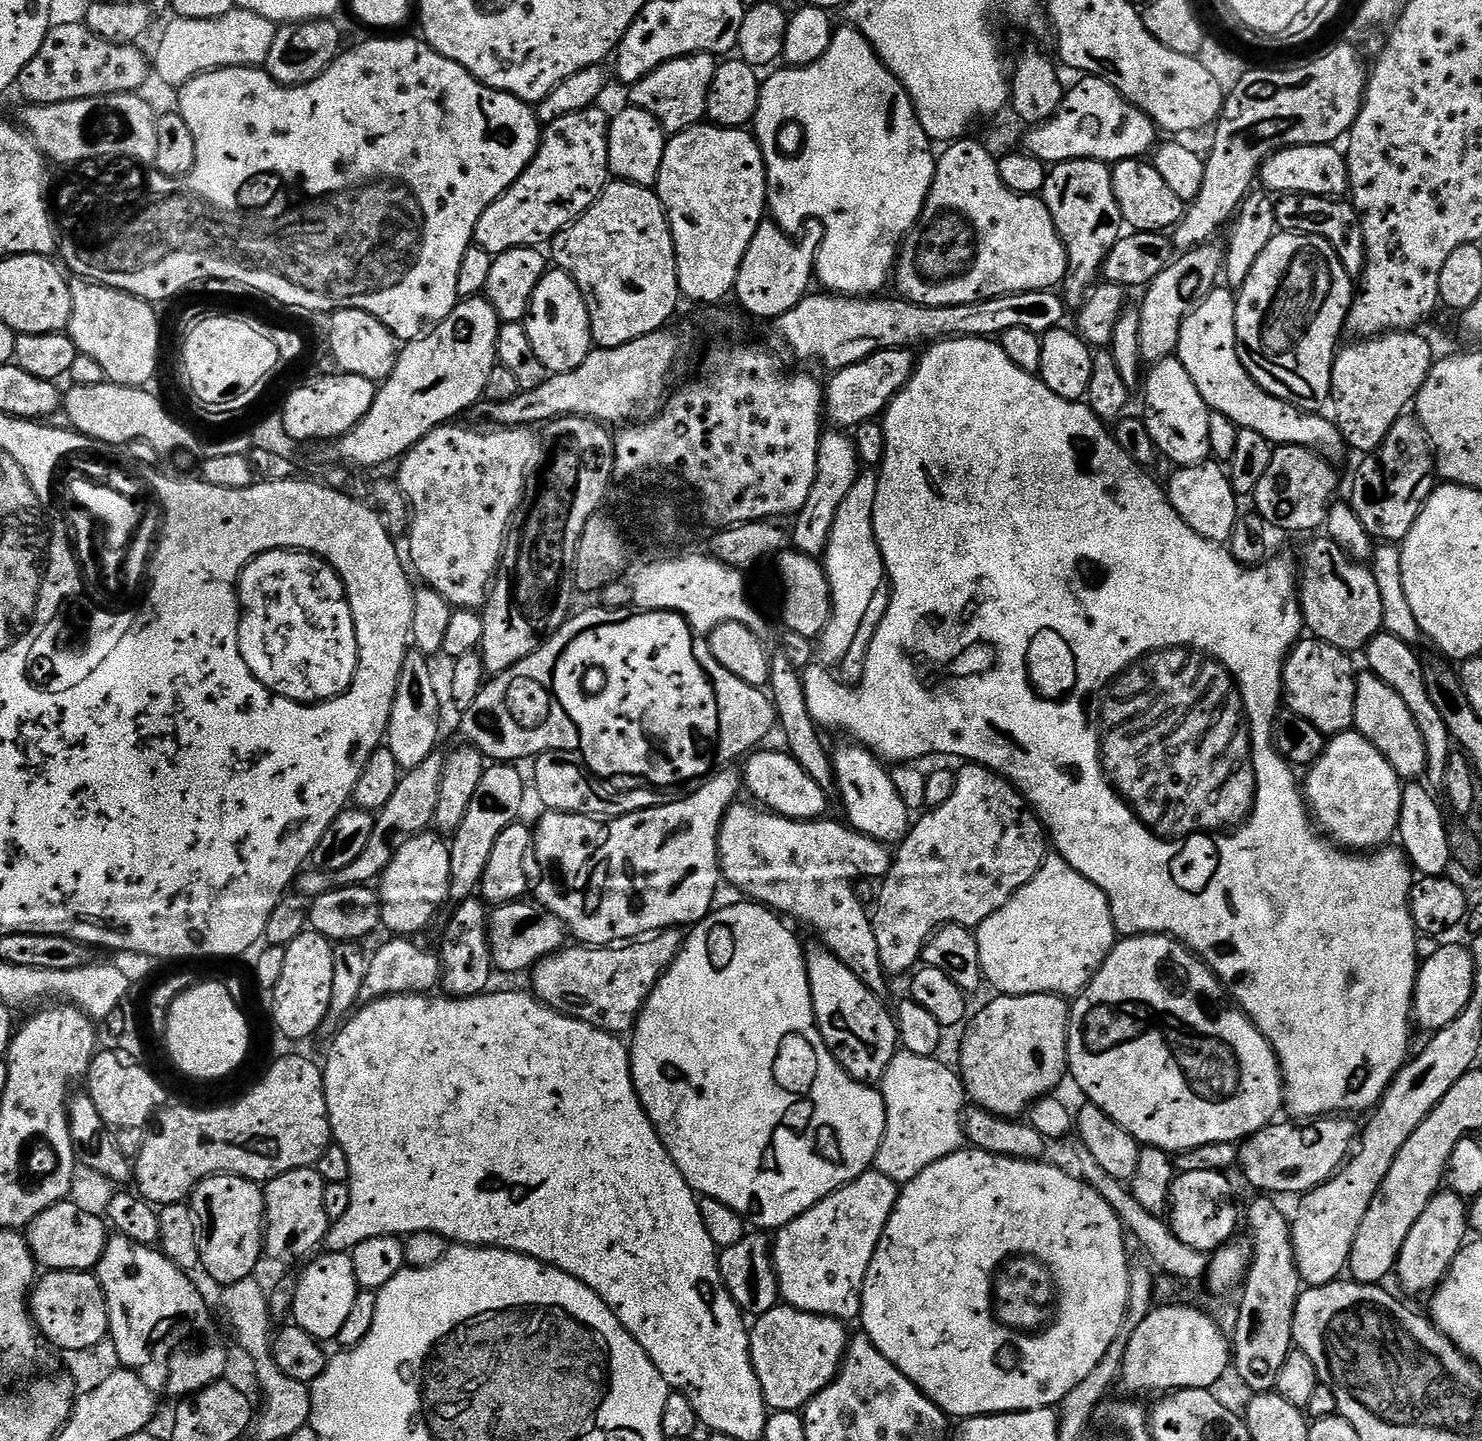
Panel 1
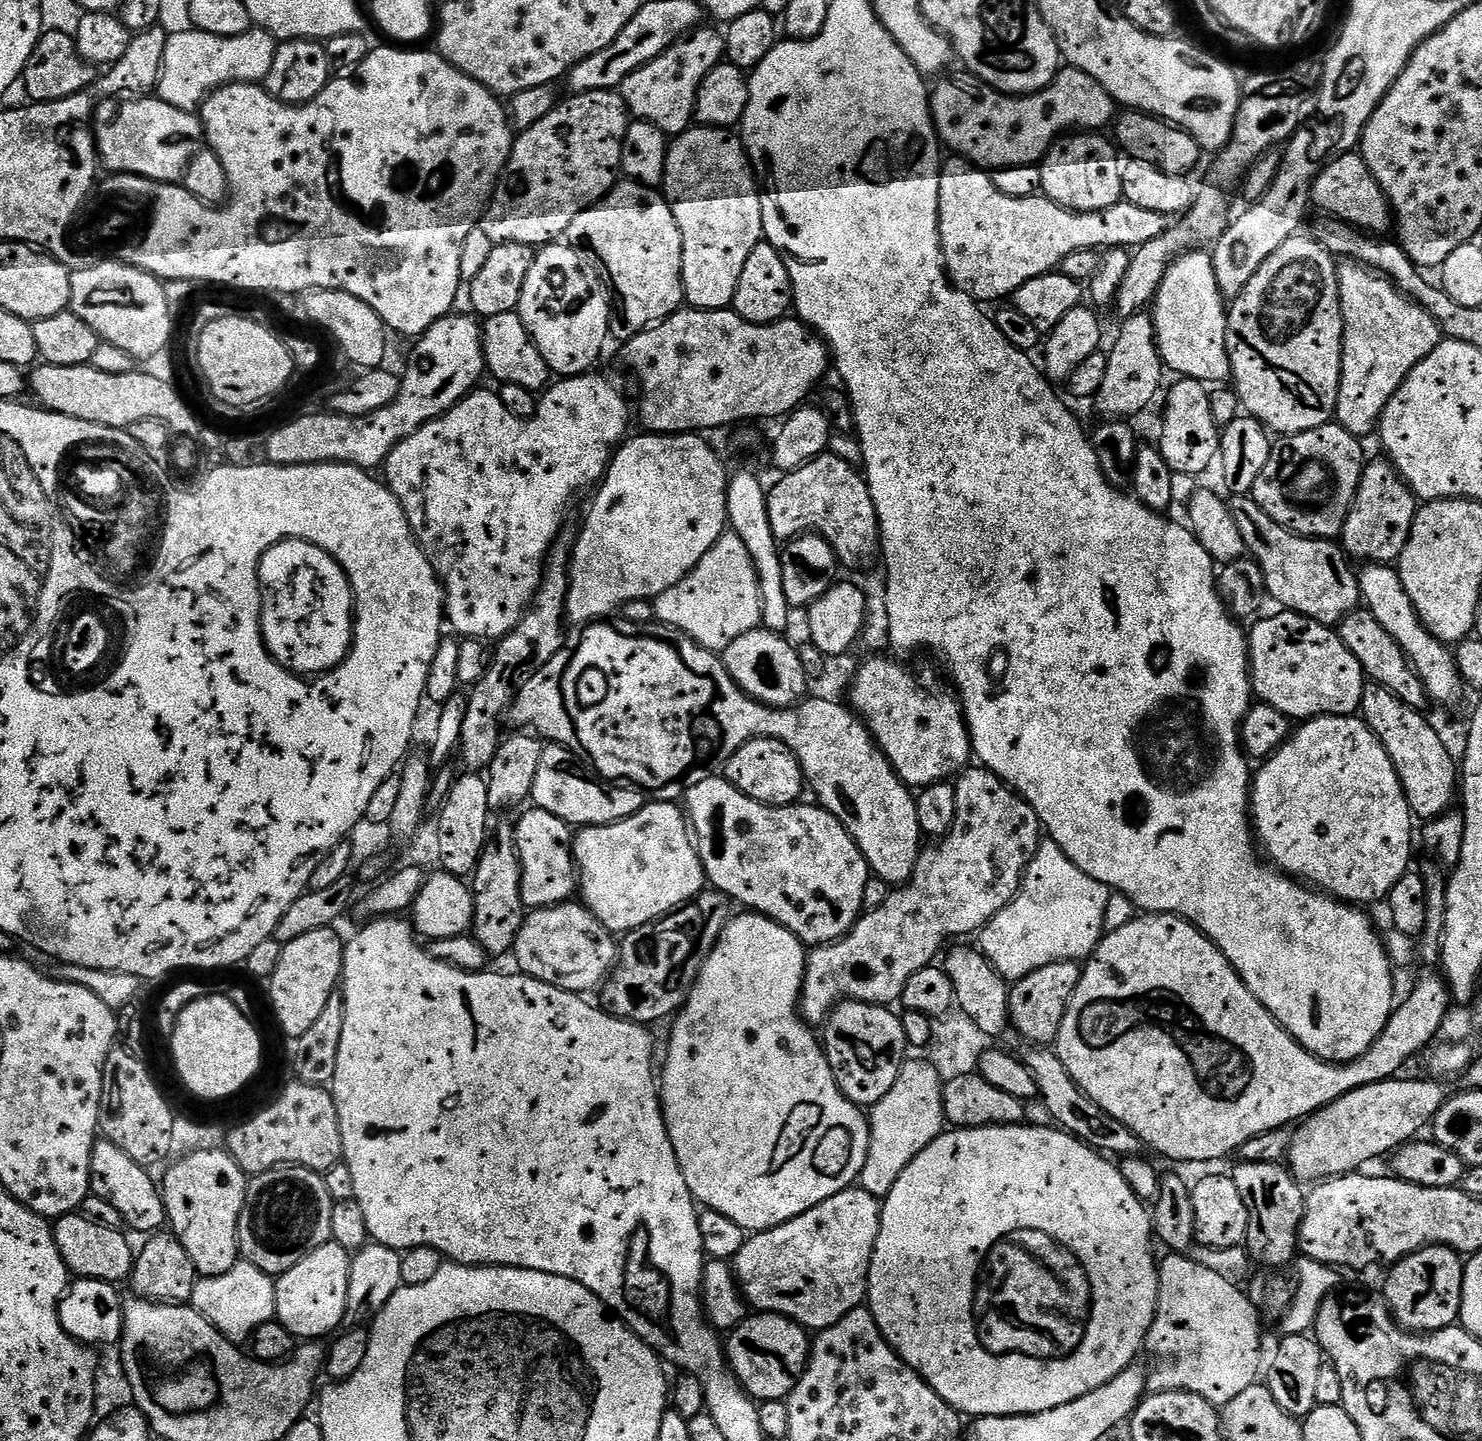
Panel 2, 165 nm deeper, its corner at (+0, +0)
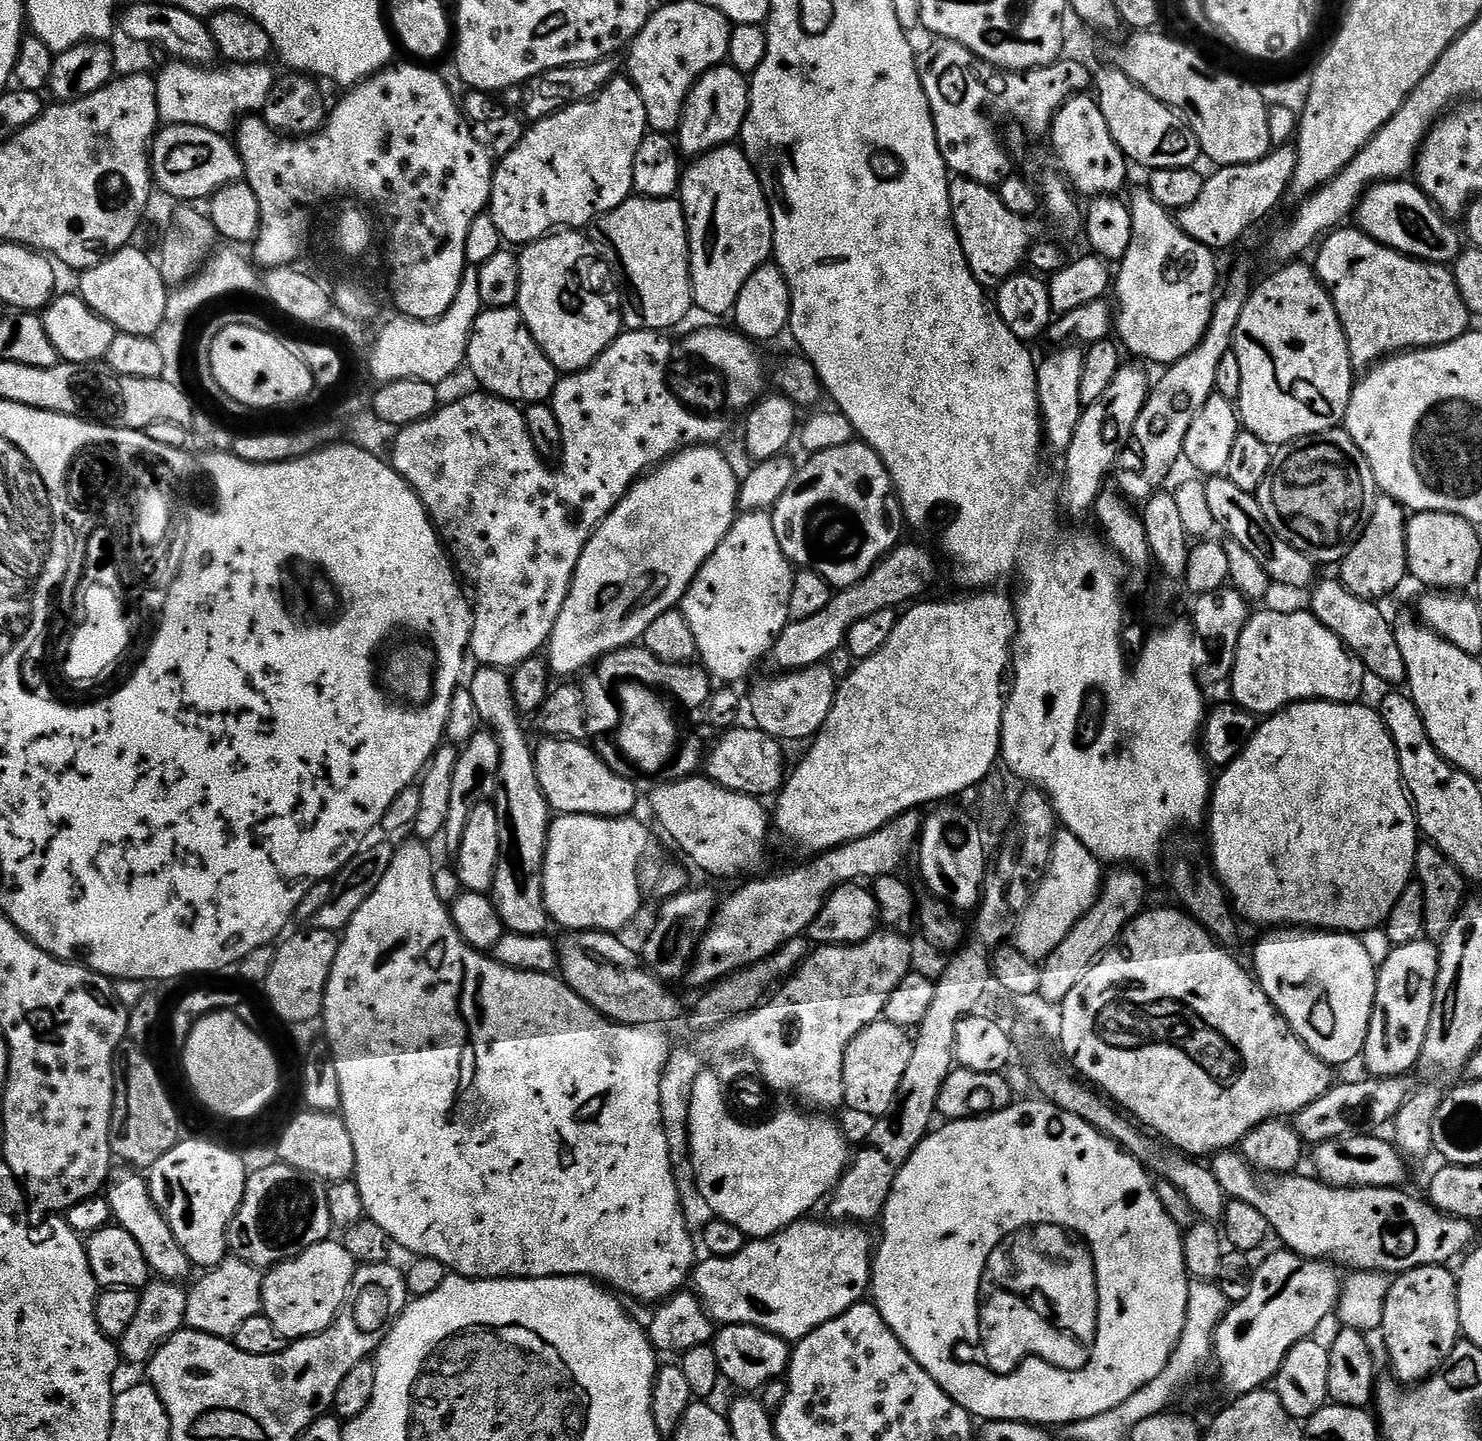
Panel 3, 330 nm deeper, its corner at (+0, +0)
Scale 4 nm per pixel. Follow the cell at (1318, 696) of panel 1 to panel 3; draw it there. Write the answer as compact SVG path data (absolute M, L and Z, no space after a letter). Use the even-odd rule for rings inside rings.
M1311 611L1304 612L1260 612L1249 615L1248 625L1238 638L1238 654L1232 667L1230 685L1231 699L1253 714L1275 714L1289 704L1309 700L1329 700L1332 704L1350 704L1360 700L1362 694L1364 666L1360 659L1348 650L1340 640Z

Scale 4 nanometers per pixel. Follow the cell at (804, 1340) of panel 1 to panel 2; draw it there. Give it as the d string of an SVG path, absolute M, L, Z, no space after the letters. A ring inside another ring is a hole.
M776 1312L749 1315L737 1328L732 1329L726 1340L728 1362L733 1374L753 1400L784 1400L791 1396L796 1383L808 1368L810 1336L808 1340L807 1335L809 1333L803 1324Z

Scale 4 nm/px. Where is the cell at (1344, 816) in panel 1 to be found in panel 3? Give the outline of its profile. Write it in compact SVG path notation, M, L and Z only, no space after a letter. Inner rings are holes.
M1309 700L1289 704L1280 712L1269 715L1259 725L1250 742L1215 777L1210 797L1210 811L1206 816L1206 829L1212 839L1212 864L1214 875L1228 894L1229 901L1241 917L1252 924L1269 924L1272 930L1295 926L1300 930L1331 930L1345 934L1365 934L1371 928L1379 929L1387 921L1394 902L1402 898L1402 890L1413 883L1416 871L1418 825L1416 810L1400 777L1400 763L1394 742L1382 722L1379 711L1368 708L1361 702L1332 704L1329 700Z

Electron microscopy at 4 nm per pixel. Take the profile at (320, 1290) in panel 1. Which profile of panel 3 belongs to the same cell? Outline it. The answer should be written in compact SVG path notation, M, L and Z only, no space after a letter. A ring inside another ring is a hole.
M329 1238L318 1246L310 1246L293 1260L287 1260L267 1269L261 1286L263 1315L274 1322L274 1330L284 1336L285 1341L301 1340L316 1336L332 1327L344 1299L348 1297L350 1282L357 1270L356 1259L347 1252L343 1243Z

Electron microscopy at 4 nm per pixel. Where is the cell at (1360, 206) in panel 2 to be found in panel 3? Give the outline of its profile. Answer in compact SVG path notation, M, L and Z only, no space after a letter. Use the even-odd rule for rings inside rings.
M1408 178L1373 184L1357 204L1354 220L1361 232L1413 260L1448 266L1462 251L1462 236L1457 225L1455 228L1452 225L1455 223L1440 213L1419 184Z

